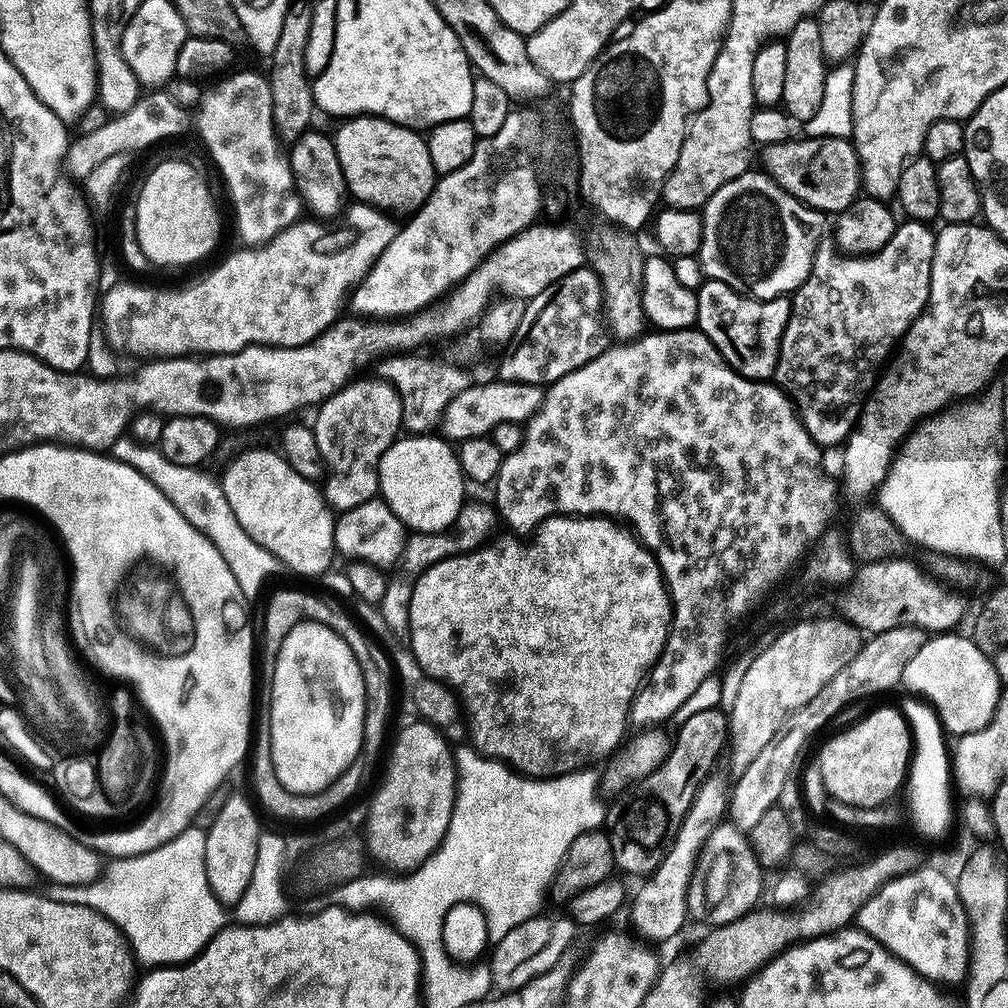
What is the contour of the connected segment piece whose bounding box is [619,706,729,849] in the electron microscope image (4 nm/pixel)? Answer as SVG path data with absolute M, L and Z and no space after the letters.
M719 707L700 708L685 718L684 725L674 732L667 758L623 797L624 809L620 812L619 823L637 846L656 848L663 840L672 840L690 810L696 791L713 775L712 767L728 743L729 717Z

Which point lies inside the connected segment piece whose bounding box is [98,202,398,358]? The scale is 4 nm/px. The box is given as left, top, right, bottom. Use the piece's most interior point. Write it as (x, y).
(286, 292)

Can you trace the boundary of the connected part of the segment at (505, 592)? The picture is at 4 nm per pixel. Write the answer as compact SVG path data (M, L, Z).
M557 514L543 520L531 533L530 538L521 538L516 534L507 535L497 535L491 542L473 552L446 558L420 575L414 586L414 598L410 598L407 639L418 666L422 666L426 675L441 680L456 693L466 717L466 732L470 737L471 747L476 751L489 756L491 760L501 760L521 776L551 778L567 772L579 772L582 768L595 765L595 760L603 761L611 757L621 747L625 739L624 731L630 728L632 699L640 691L640 685L645 683L656 661L660 659L668 641L668 632L672 628L672 598L668 594L668 585L664 582L664 574L660 571L660 564L655 556L623 523L615 519L599 514Z

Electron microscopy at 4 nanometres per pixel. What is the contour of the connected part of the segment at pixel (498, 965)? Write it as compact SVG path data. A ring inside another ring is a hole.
M541 914L514 926L514 930L510 930L506 938L495 941L491 949L492 960L489 959L487 965L492 975L493 989L500 994L514 992L544 971L550 970L562 956L562 952L573 944L576 931L578 925L568 914L564 916Z

